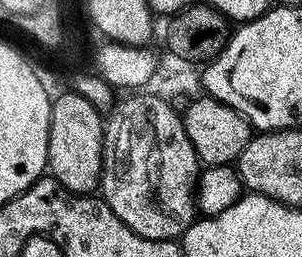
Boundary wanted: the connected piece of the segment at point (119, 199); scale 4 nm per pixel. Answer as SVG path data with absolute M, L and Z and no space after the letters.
M131 93L110 108L103 124L103 178L101 197L141 237L178 240L185 229L195 222L195 185L199 181L199 154L187 136L180 112L170 107L166 98L146 93Z

